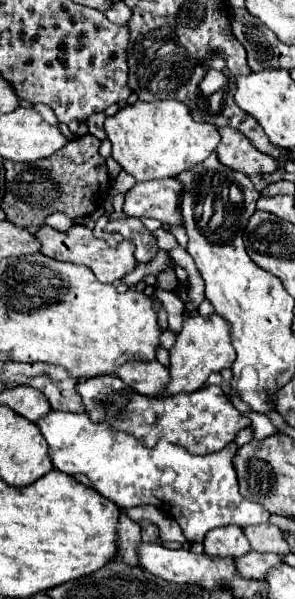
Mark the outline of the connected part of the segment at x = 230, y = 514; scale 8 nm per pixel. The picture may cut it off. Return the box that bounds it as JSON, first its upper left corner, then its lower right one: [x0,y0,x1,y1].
[36,411,270,543]

